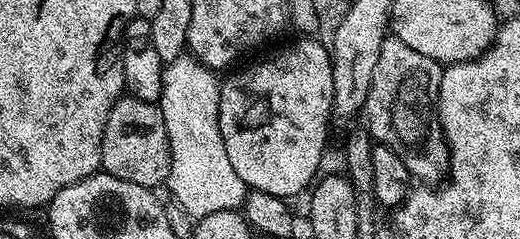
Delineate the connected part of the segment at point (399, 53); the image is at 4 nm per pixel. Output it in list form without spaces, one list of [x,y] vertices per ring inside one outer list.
[[[388,35],[381,44],[379,62],[372,71],[372,84],[365,101],[363,116],[366,117],[366,130],[377,143],[386,145],[403,160],[413,178],[417,177],[424,185],[436,185],[445,180],[449,174],[450,149],[448,139],[443,135],[439,122],[437,99],[443,66],[426,55],[413,51],[403,40]]]

